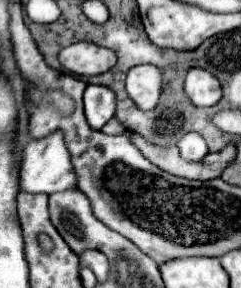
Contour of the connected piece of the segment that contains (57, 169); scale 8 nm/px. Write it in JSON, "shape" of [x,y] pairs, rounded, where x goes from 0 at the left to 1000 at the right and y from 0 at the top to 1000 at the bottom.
{"shape":[[[216,462],[183,483],[124,483],[100,510],[91,587],[83,587],[83,663],[100,670],[232,670],[282,649],[315,649],[315,608],[290,573],[290,531],[266,503],[257,462]]]}

